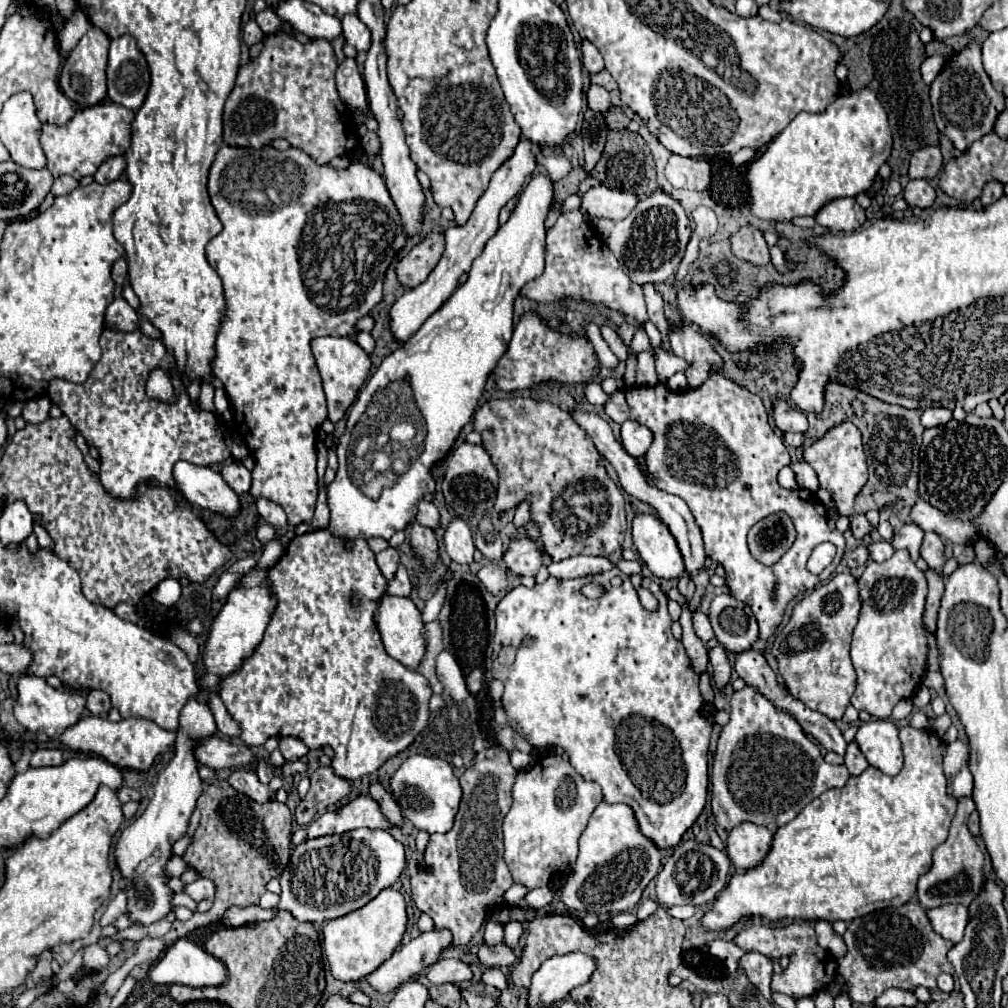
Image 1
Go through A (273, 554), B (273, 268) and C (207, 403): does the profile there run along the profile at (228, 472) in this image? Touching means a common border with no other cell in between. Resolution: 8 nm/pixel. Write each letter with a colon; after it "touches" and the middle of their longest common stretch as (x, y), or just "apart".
A: apart
B: touches (250, 482)
C: apart

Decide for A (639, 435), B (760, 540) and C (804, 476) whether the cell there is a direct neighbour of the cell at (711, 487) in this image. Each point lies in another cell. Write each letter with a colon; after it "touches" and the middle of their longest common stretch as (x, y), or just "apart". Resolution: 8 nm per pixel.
A: touches (647, 428)
B: touches (785, 551)
C: touches (807, 489)

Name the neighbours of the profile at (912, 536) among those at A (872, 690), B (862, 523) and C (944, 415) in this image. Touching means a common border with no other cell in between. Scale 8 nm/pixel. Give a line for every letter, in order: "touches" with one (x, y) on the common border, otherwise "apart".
A: touches (908, 553)
B: apart
C: apart

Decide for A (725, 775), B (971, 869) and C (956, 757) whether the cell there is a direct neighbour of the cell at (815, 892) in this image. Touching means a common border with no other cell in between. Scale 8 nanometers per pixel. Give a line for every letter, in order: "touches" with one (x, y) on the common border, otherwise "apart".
A: touches (811, 801)
B: touches (935, 848)
C: touches (945, 775)

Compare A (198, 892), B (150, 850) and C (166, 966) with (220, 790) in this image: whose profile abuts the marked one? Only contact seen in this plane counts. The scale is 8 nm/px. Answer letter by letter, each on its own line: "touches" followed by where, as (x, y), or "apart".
A: touches (213, 884)
B: touches (198, 796)
C: touches (166, 947)

